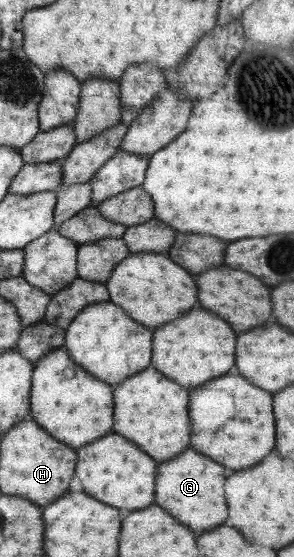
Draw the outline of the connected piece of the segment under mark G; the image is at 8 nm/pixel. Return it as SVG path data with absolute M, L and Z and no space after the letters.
M193 448L185 449L181 455L156 464L155 503L171 513L177 521L181 521L191 531L209 531L221 525L227 517L225 497L223 497L223 467L195 453Z

